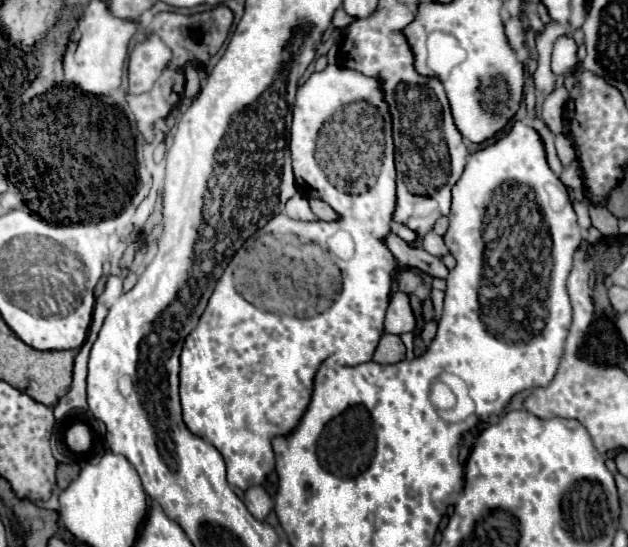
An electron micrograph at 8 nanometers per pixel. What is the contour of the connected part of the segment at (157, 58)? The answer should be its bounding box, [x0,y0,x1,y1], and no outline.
[129,34,171,92]

